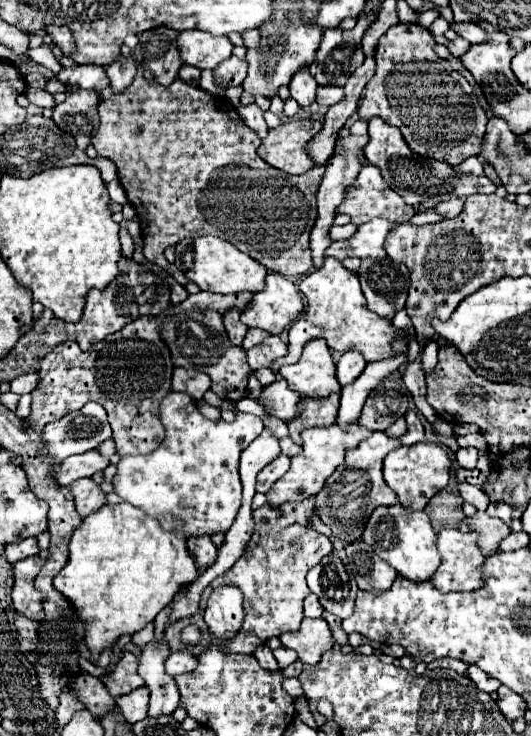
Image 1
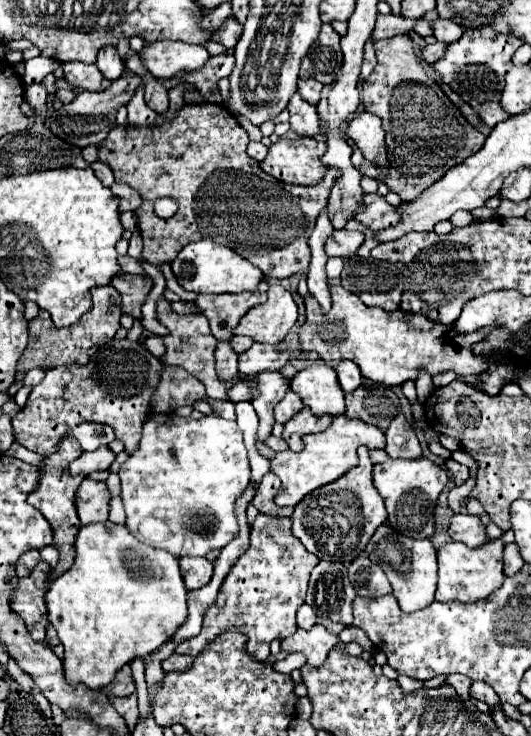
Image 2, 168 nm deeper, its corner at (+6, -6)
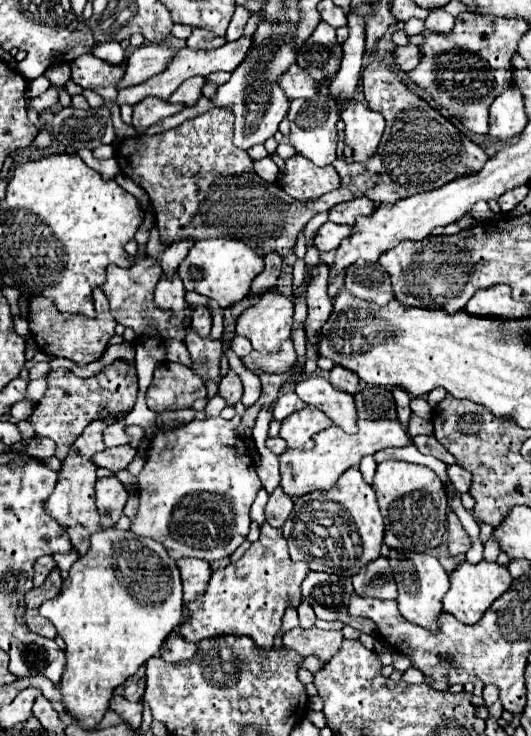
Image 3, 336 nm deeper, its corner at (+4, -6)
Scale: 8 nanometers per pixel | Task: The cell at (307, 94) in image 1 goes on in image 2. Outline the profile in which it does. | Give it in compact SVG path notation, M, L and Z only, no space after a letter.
M293 95L289 99L287 105L289 113L291 113L291 129L301 135L301 137L313 137L319 133L319 115L317 115L317 107L311 103L305 103L305 99L301 99L301 95Z

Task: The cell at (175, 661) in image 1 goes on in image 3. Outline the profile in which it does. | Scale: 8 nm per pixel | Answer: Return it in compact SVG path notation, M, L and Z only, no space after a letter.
M171 633L167 637L167 643L163 643L161 649L161 657L169 663L177 663L177 661L187 661L195 655L197 645L195 643L187 643L179 633Z

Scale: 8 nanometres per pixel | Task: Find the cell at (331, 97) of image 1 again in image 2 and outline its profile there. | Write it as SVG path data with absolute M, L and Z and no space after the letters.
M299 79L299 83L297 83L297 91L311 105L315 105L321 99L321 89L323 89L323 85L319 81L315 81L315 79L307 79L307 81Z

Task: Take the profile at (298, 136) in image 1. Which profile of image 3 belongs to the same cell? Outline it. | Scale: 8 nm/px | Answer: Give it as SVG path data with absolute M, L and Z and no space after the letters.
M295 155L287 159L287 171L281 177L283 191L297 201L315 201L339 187L339 173L329 167L315 167L309 159Z

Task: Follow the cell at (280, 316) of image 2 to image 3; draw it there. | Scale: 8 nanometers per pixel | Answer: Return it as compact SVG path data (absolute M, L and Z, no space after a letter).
M271 289L237 319L237 335L247 337L259 353L275 353L289 339L291 325L293 301Z

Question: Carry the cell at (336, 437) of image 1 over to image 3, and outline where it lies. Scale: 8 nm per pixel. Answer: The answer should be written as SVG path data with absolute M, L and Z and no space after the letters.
M379 419L379 421L359 421L357 423L359 433L349 435L337 425L331 425L325 431L319 431L313 441L315 447L309 451L301 449L287 449L283 455L279 455L281 463L281 487L283 491L293 497L293 495L305 495L315 489L331 489L337 479L349 469L349 467L359 467L359 461L365 455L373 455L381 449L387 447L403 447L407 443L413 443L409 437L407 429L399 423L399 419Z

